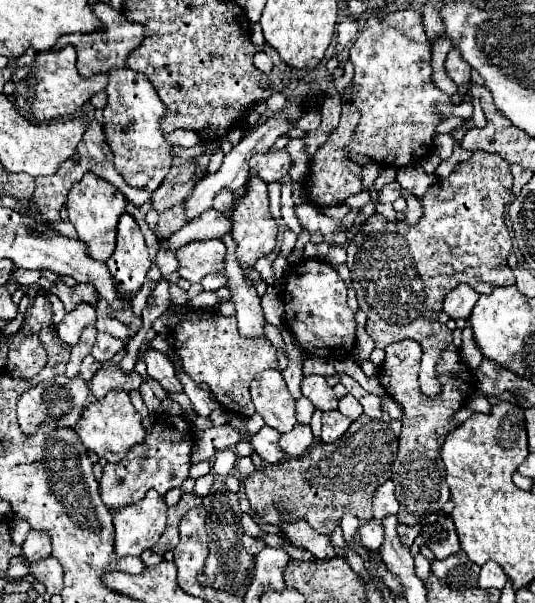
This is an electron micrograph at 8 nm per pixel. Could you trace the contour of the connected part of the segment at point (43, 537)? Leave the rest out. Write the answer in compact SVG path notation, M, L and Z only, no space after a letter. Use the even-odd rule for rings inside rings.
M30 531L22 545L22 555L32 563L50 557L50 537L44 531Z

